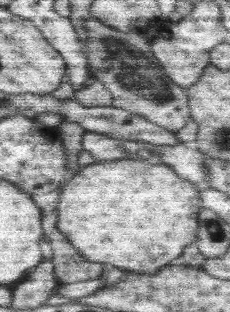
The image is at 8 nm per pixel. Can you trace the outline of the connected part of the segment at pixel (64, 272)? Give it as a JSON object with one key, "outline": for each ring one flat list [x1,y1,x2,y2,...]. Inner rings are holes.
{"outline":[[56,228,50,232,52,244,53,273,61,284,71,284,81,281,98,279,106,267,102,262,90,262,71,245,66,242,66,236,60,234]]}

